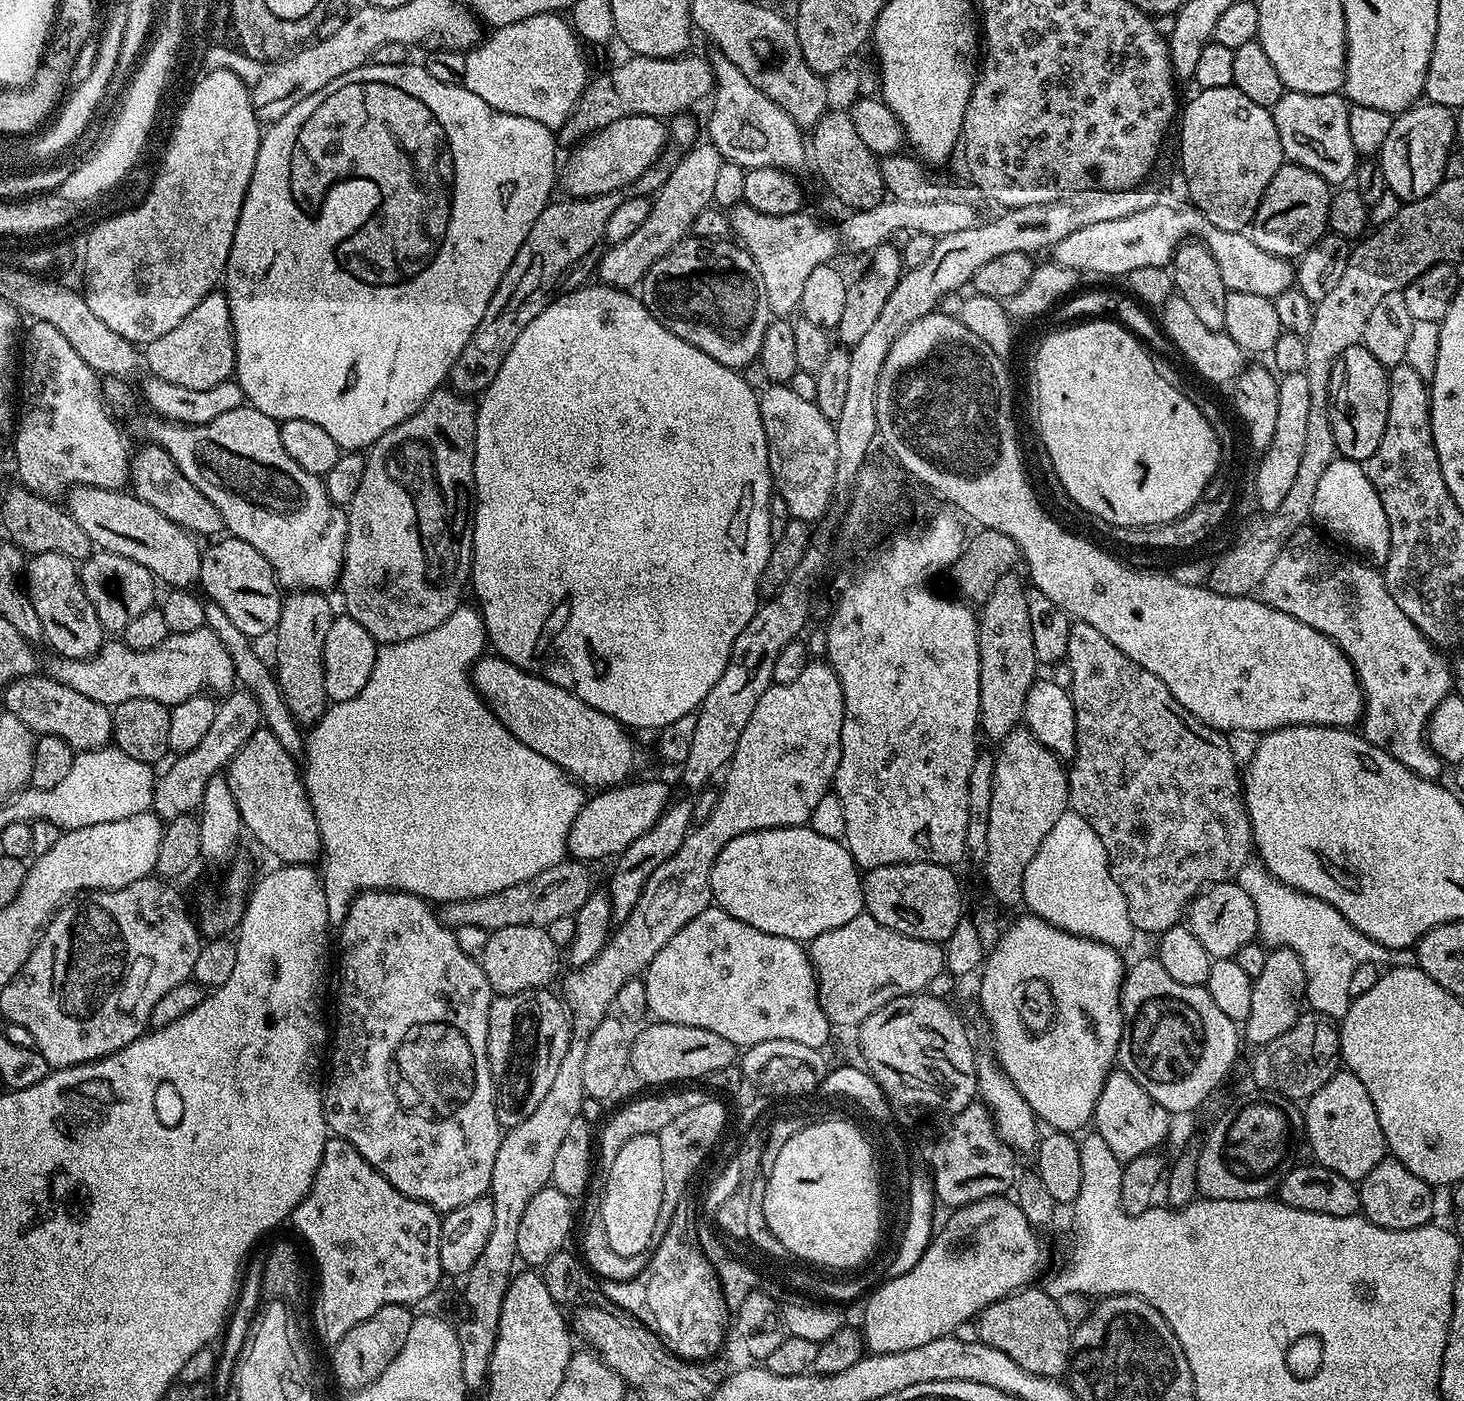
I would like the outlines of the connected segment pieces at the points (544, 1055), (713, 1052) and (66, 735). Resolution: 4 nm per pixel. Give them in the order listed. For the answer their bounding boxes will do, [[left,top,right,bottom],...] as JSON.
[[488,988,572,1129],[630,1022,737,1086],[3,674,112,752]]

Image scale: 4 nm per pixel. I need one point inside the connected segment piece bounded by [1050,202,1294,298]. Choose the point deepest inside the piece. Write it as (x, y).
(1150, 238)

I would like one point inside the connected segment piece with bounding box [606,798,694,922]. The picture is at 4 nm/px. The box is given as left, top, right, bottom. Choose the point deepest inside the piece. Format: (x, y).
(633, 867)

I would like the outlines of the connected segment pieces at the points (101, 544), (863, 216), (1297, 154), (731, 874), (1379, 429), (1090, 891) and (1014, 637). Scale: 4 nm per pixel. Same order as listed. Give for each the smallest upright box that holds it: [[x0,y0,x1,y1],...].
[[64,484,202,590],[848,198,982,250],[1271,91,1358,186],[710,826,865,942],[1330,342,1390,462],[1023,810,1134,950],[977,571,1039,742]]

